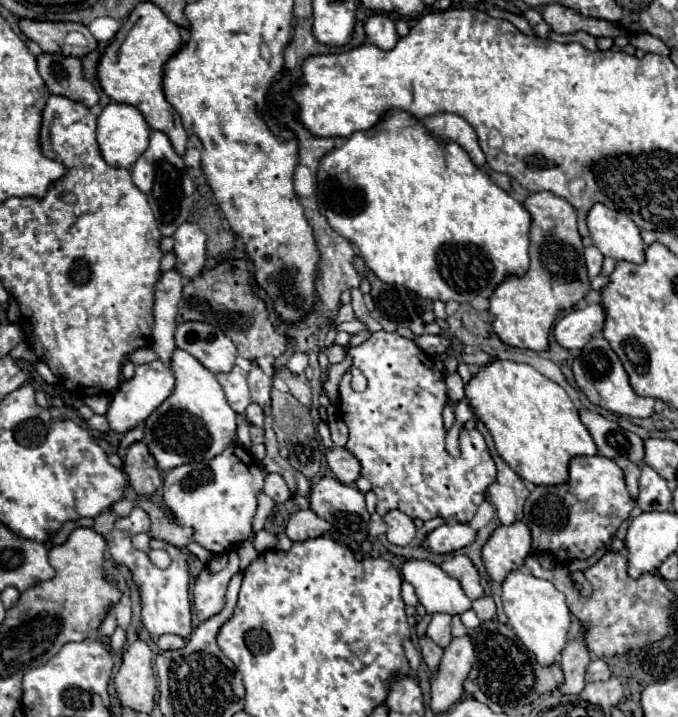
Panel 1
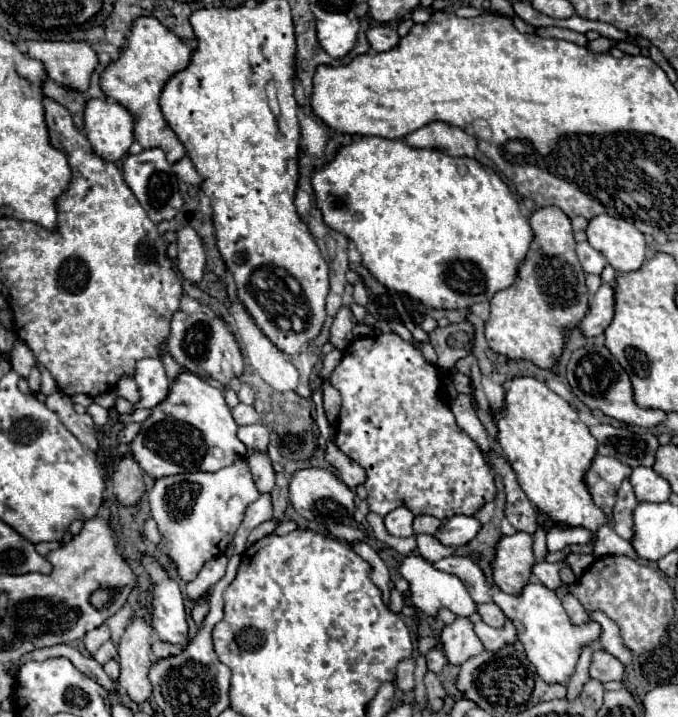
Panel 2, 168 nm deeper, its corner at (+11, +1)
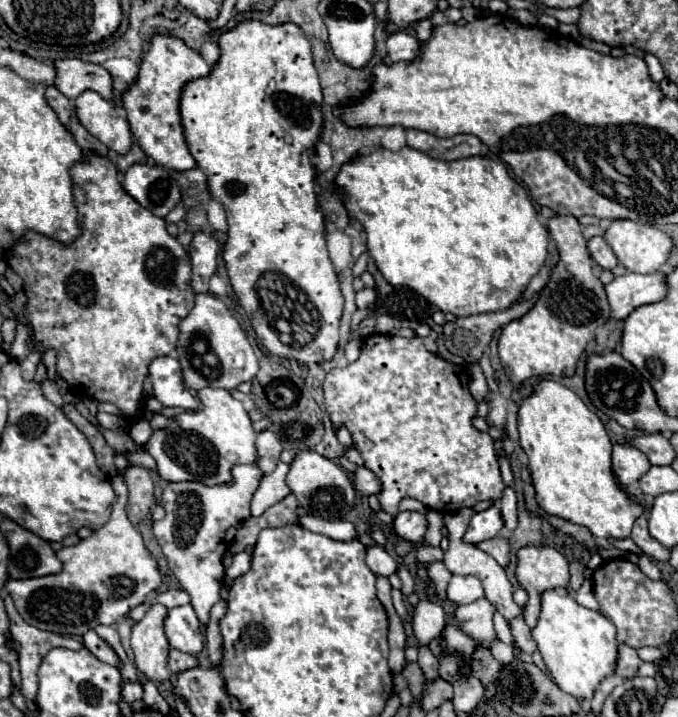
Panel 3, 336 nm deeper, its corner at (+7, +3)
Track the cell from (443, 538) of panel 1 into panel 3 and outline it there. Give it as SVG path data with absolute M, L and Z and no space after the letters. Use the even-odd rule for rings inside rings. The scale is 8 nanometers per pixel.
M491 505L485 511L473 513L469 527L467 527L467 533L465 533L465 541L475 545L475 543L481 543L485 539L493 539L501 531L501 527L503 527L501 513L495 505Z

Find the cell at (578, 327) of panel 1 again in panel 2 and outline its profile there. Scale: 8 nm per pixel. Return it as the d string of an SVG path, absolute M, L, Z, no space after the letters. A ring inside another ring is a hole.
M603 283L599 287L599 291L591 297L591 305L589 307L591 307L589 313L581 321L581 331L587 337L597 337L597 335L605 333L605 329L613 321L613 313L615 313L615 291L613 291L613 285Z

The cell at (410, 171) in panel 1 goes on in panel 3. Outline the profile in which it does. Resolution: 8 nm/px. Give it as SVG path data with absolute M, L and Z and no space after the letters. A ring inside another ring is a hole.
M403 147L397 153L381 149L381 151L373 151L369 155L355 157L353 161L345 163L335 177L335 187L339 187L343 191L343 205L349 213L349 219L361 223L363 231L367 233L367 251L373 257L377 269L387 279L387 283L391 283L393 287L409 287L409 289L417 291L443 313L449 312L457 317L467 317L467 315L501 311L501 309L511 307L519 299L519 295L521 295L523 287L529 283L529 279L541 269L541 265L545 263L547 253L549 253L549 233L539 223L537 211L531 205L525 189L515 179L511 179L511 175L507 173L503 163L493 161L489 157L465 157L465 159L457 159L457 161L441 161L441 159L429 157L427 153L421 153L411 147Z

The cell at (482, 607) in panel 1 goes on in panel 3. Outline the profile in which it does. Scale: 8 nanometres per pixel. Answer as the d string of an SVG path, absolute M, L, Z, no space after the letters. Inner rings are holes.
M513 617L513 621L509 621L509 627L511 627L511 633L513 633L513 637L515 637L515 643L519 645L521 651L525 651L525 653L537 651L537 649L535 649L537 645L535 645L535 641L533 641L533 637L531 637L531 631L529 631L529 627L525 625L523 617Z

